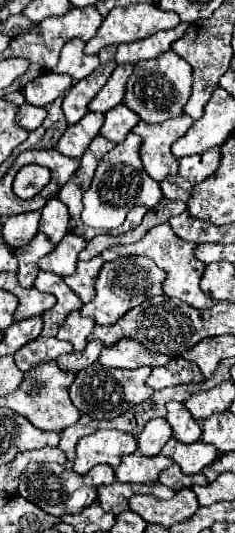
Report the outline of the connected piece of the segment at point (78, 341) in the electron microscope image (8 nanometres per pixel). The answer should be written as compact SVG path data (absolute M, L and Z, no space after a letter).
M71 311L65 319L65 323L61 325L57 339L65 339L65 341L73 343L75 351L83 351L85 345L87 345L87 337L91 335L93 327L95 327L93 319L81 317L79 311Z

